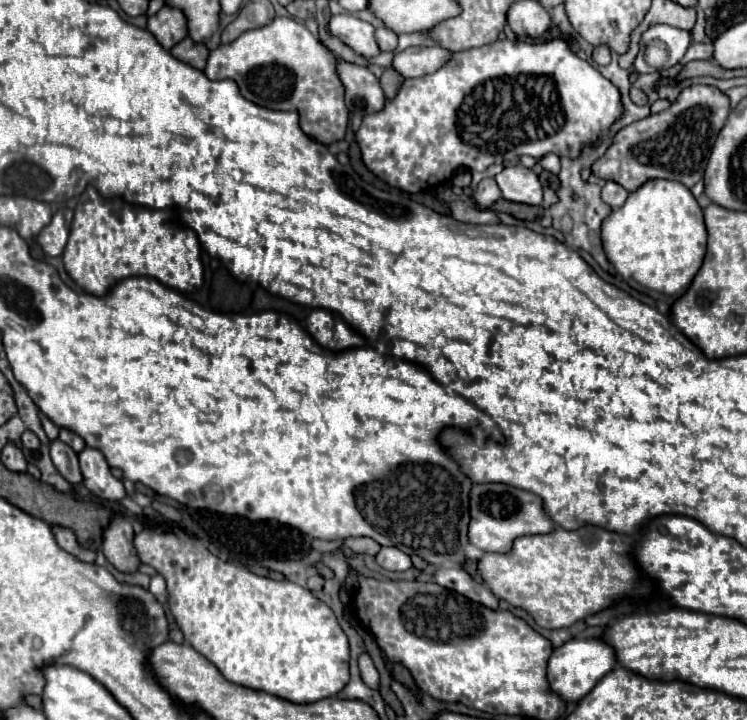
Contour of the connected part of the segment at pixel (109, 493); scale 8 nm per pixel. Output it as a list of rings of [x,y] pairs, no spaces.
[[[85,448],[79,454],[79,464],[81,464],[81,472],[83,472],[83,484],[99,500],[121,502],[127,496],[123,482],[111,474],[111,470],[109,470],[109,466],[99,450]]]

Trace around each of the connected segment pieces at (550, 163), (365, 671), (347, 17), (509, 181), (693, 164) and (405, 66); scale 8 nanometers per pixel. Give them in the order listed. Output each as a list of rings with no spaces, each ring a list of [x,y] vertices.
[[[555,154],[543,156],[543,158],[539,160],[539,166],[541,166],[543,170],[551,172],[551,174],[559,174],[559,170],[561,170],[561,162],[559,162],[559,158],[557,158]]]
[[[363,652],[363,654],[359,654],[359,670],[361,670],[361,678],[363,678],[363,682],[369,686],[369,688],[379,688],[379,672],[377,672],[377,668],[375,668],[375,664],[373,664],[373,660],[371,660],[371,656],[367,654],[367,652]]]
[[[339,14],[331,18],[329,28],[331,34],[345,42],[353,52],[365,58],[375,58],[381,54],[381,48],[375,40],[375,28],[369,22],[363,22],[351,14]]]
[[[521,164],[515,166],[505,166],[497,176],[495,182],[503,194],[505,200],[509,202],[521,202],[521,204],[541,204],[543,190],[537,174]]]
[[[689,86],[671,104],[669,110],[651,114],[623,128],[607,154],[593,164],[593,174],[621,184],[625,190],[635,192],[647,180],[665,178],[695,186],[705,172],[711,146],[723,128],[729,114],[729,98],[713,86]]]
[[[441,46],[407,48],[405,52],[393,56],[391,68],[399,72],[403,78],[417,78],[439,70],[449,60],[449,56],[451,52],[443,50]]]

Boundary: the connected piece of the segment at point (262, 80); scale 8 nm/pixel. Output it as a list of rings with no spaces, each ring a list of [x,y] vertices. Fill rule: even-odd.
[[[275,18],[271,24],[263,28],[247,30],[235,42],[219,46],[217,50],[211,52],[205,74],[211,80],[223,80],[223,78],[235,80],[239,84],[241,94],[259,106],[267,106],[271,110],[299,112],[303,132],[325,146],[345,138],[349,110],[345,106],[345,86],[341,86],[341,78],[337,74],[337,58],[301,22],[293,18]]]

